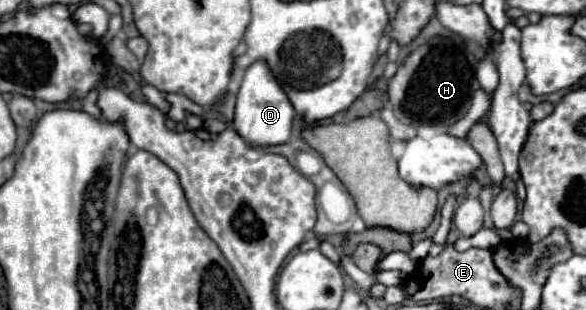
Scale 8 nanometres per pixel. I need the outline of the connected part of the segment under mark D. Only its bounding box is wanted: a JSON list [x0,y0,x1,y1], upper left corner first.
[233,62,295,146]

